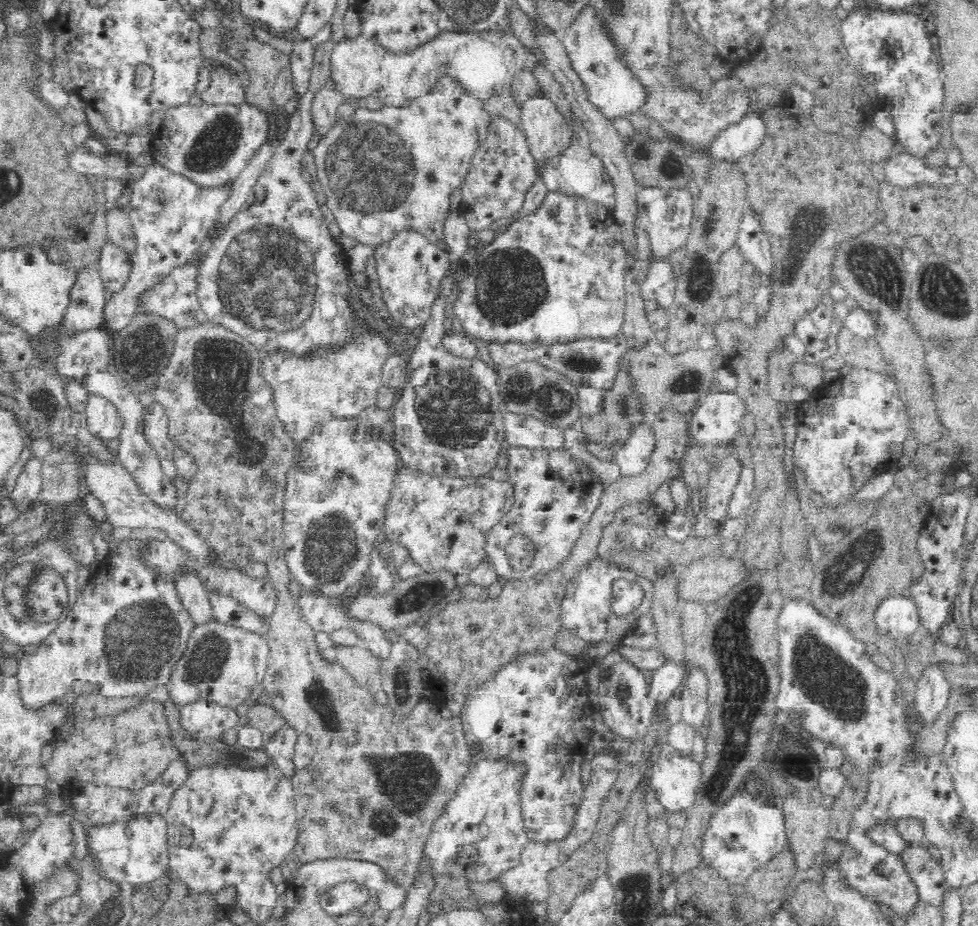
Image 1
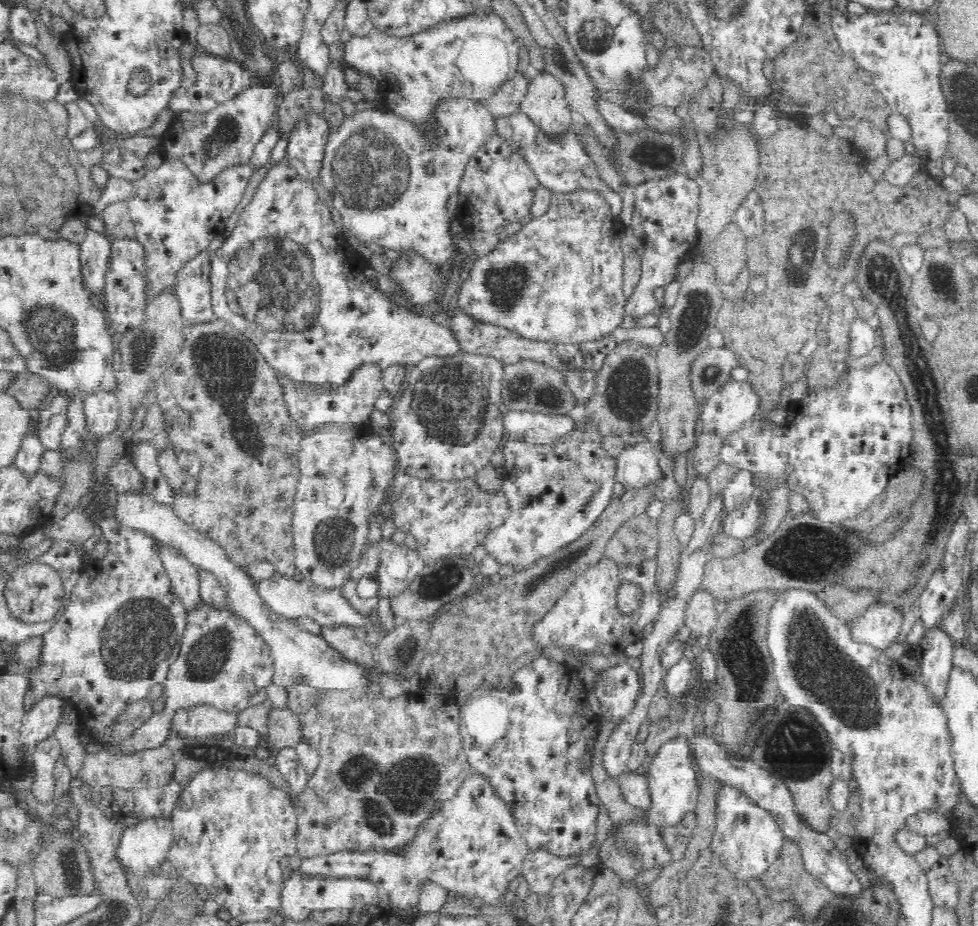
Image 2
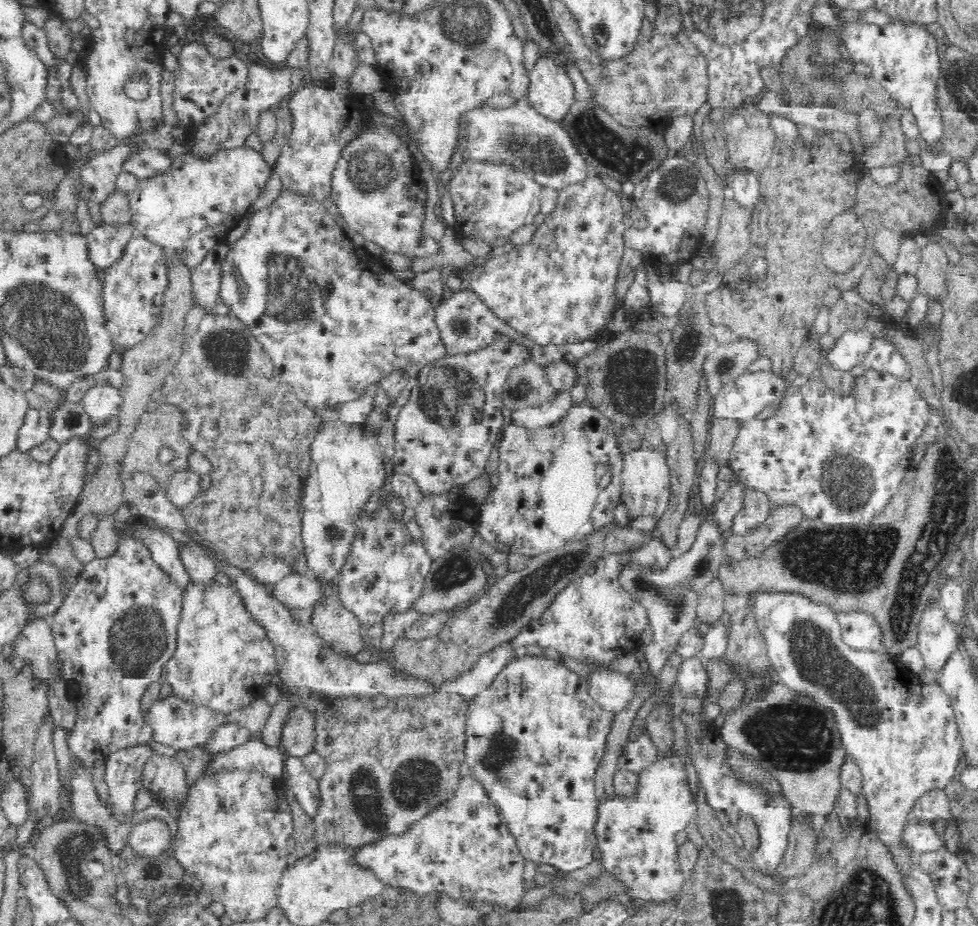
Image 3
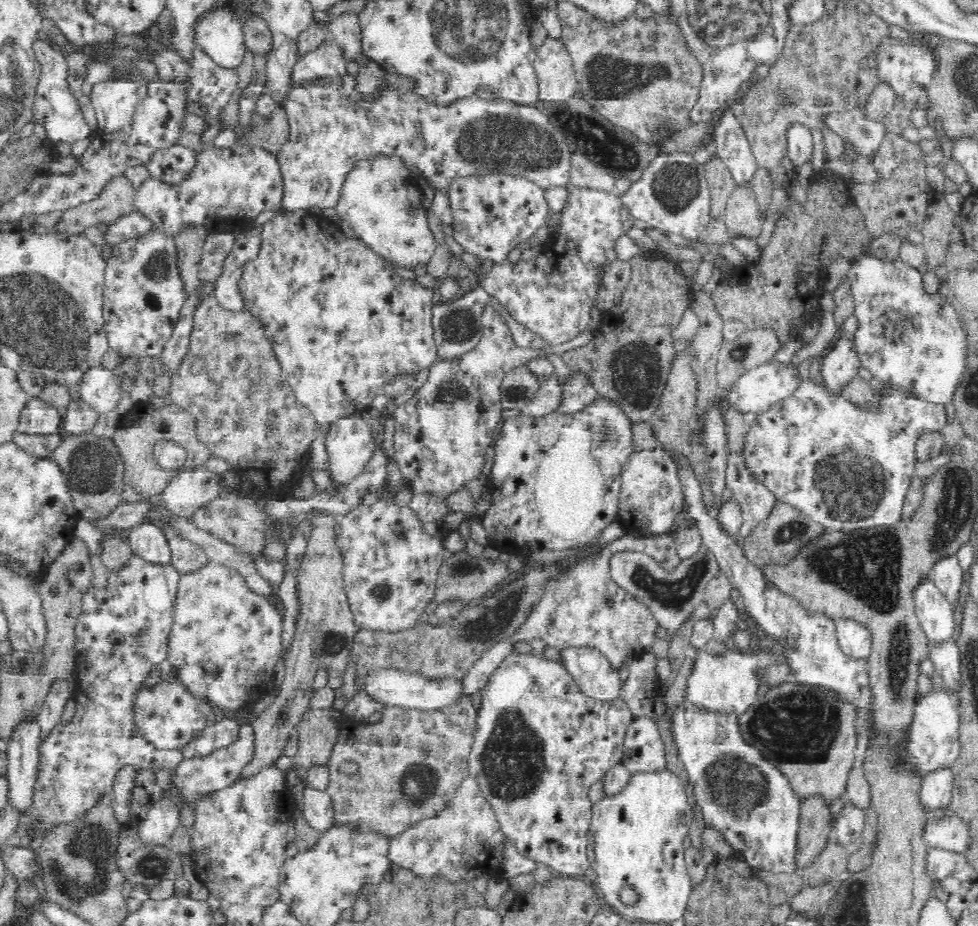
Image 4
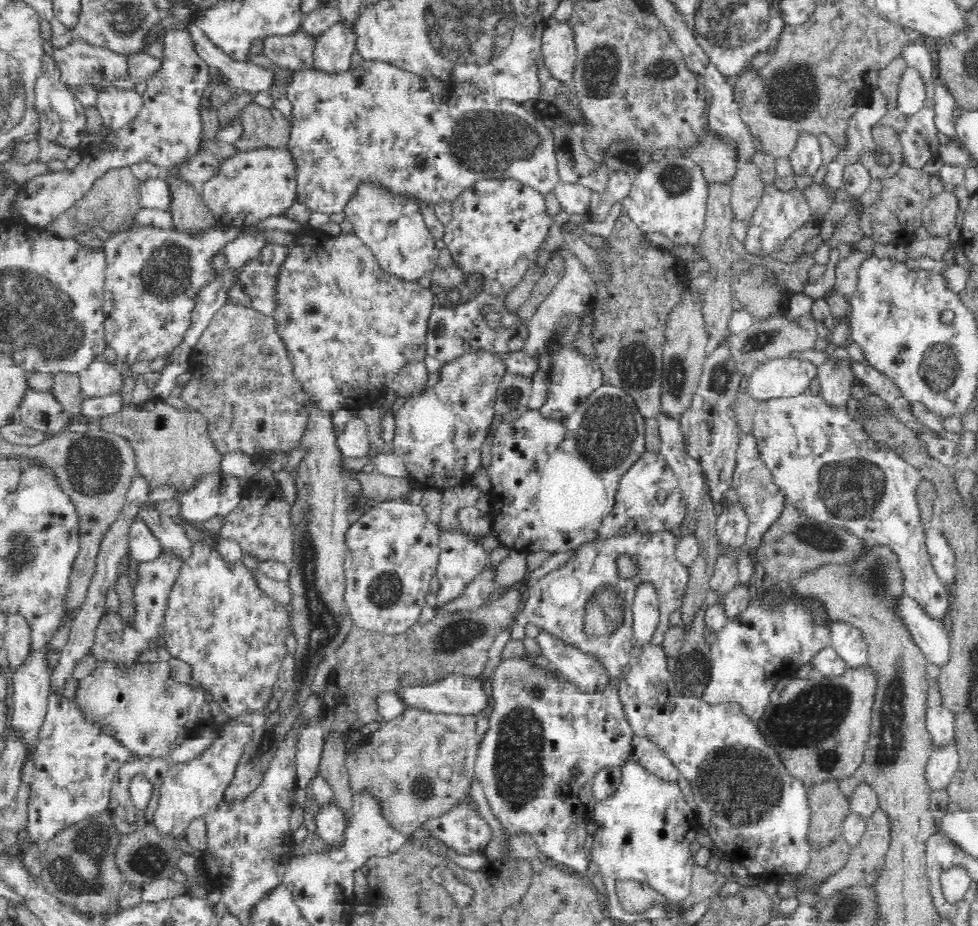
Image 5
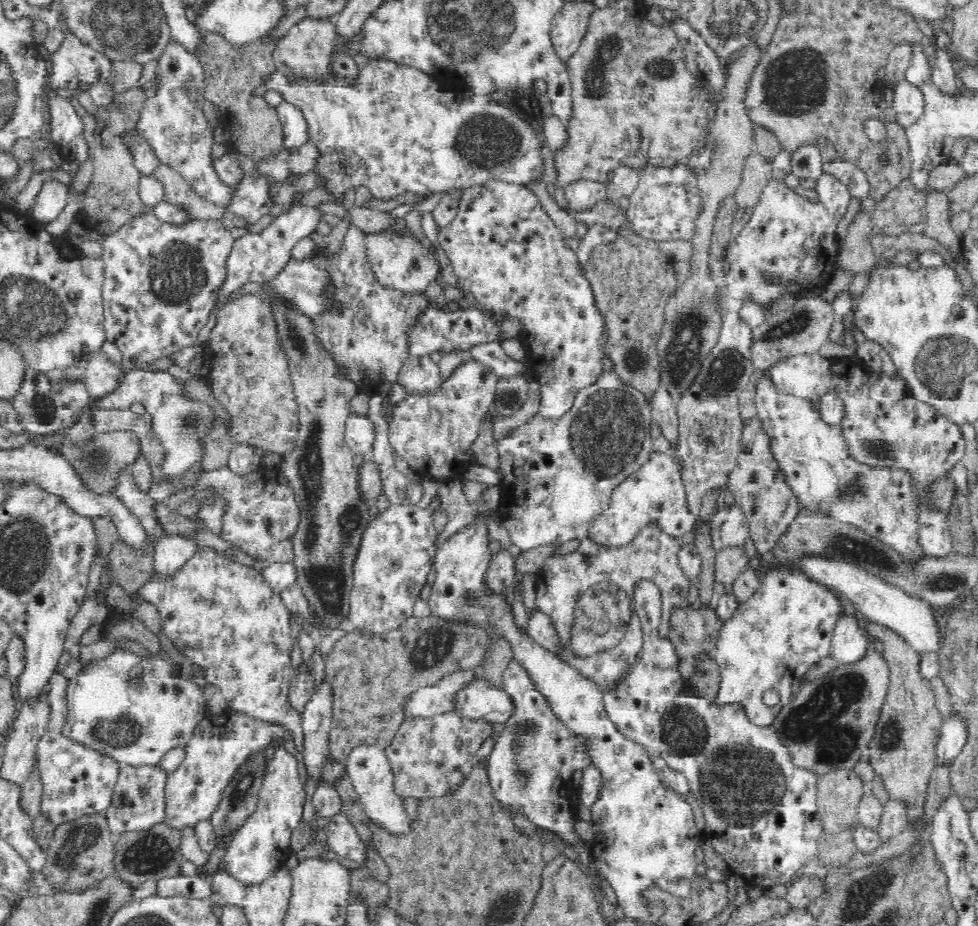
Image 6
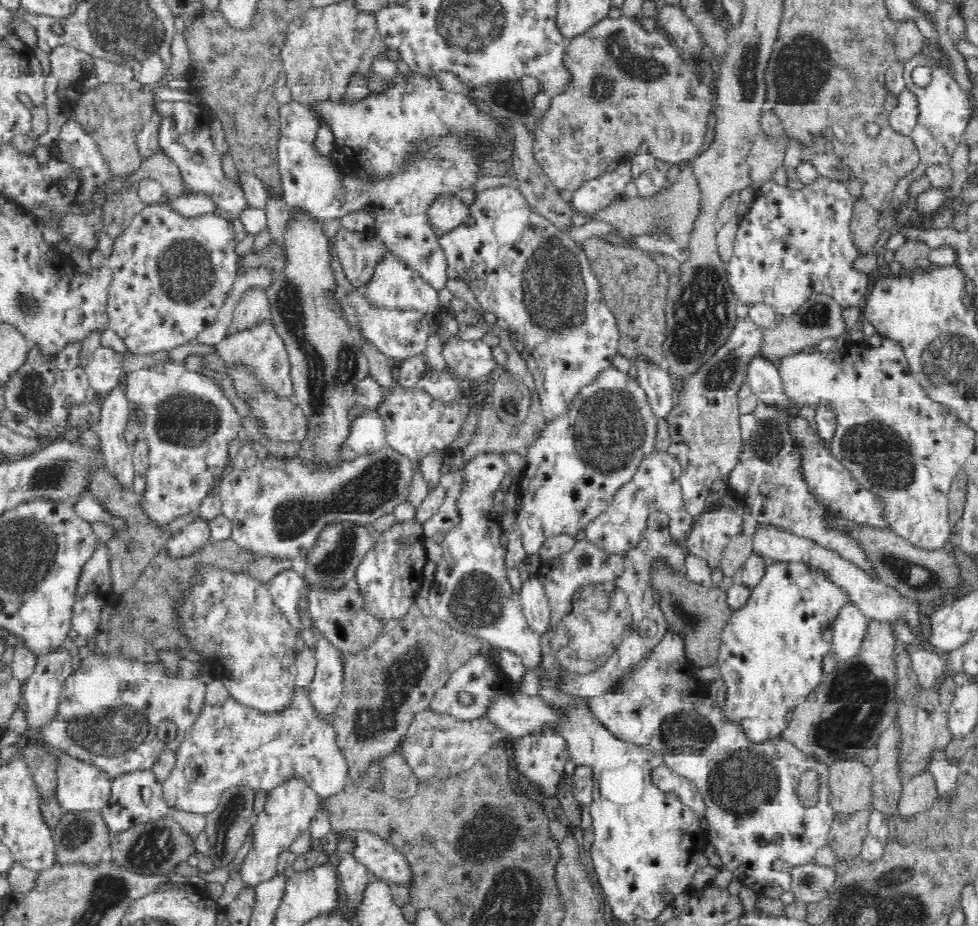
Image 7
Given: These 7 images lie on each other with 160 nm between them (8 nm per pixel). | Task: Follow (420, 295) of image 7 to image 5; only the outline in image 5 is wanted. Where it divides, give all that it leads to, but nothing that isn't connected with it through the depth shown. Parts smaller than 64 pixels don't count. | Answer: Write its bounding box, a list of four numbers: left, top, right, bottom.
[343,182,438,281]

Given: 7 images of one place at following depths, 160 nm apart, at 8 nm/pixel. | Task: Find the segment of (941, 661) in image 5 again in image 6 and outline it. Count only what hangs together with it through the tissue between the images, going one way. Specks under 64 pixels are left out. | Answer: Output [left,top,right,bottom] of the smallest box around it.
[800,557,942,655]

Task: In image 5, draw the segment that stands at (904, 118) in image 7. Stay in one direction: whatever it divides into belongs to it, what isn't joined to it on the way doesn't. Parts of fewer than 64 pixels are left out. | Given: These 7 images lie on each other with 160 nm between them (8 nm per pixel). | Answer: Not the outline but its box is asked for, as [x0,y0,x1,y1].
[894,65,927,116]

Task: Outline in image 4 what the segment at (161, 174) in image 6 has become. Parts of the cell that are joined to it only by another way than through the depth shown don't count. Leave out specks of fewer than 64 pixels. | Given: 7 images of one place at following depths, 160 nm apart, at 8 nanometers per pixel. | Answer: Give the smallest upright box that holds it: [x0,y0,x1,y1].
[173,227,207,298]

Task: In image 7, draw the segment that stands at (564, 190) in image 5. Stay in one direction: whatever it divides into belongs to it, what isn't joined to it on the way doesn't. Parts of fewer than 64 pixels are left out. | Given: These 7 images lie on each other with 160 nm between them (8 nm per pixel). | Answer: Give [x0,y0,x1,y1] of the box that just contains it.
[571,163,631,214]

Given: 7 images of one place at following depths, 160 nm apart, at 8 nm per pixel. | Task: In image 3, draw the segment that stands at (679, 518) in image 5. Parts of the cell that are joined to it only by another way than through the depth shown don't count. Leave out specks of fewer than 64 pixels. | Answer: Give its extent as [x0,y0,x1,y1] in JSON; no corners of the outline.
[621,446,670,522]

